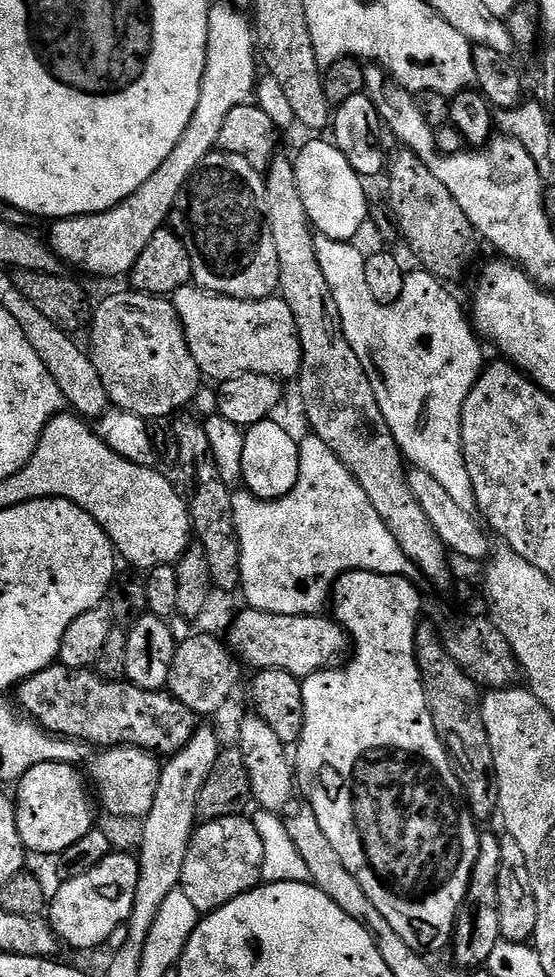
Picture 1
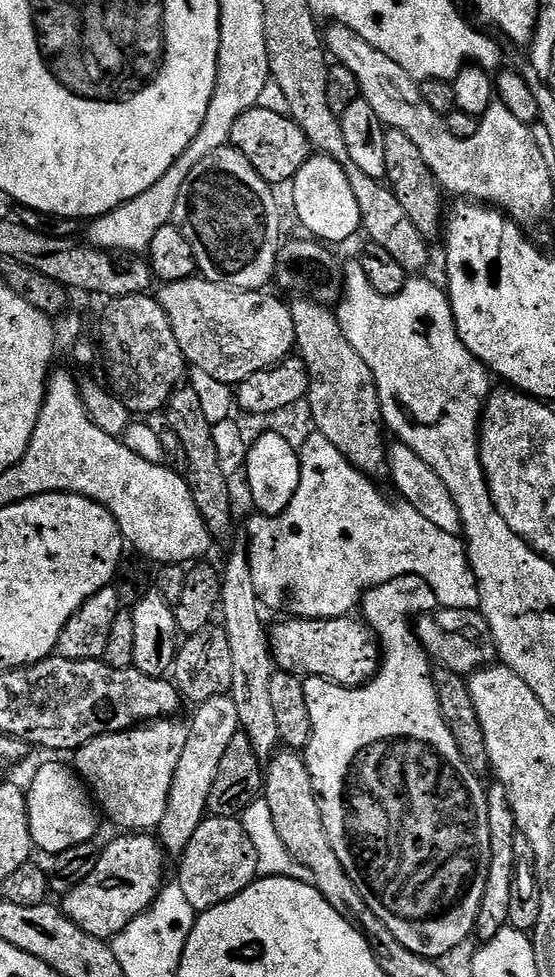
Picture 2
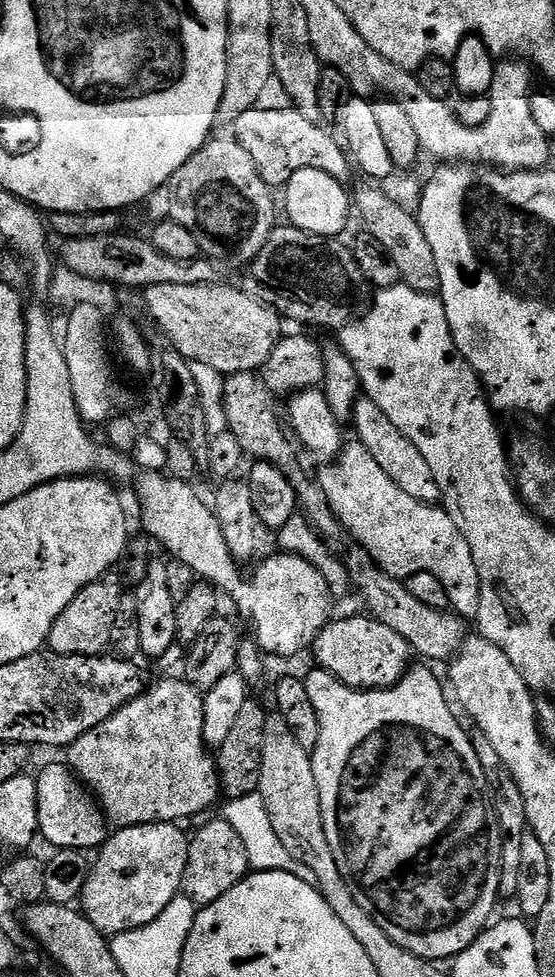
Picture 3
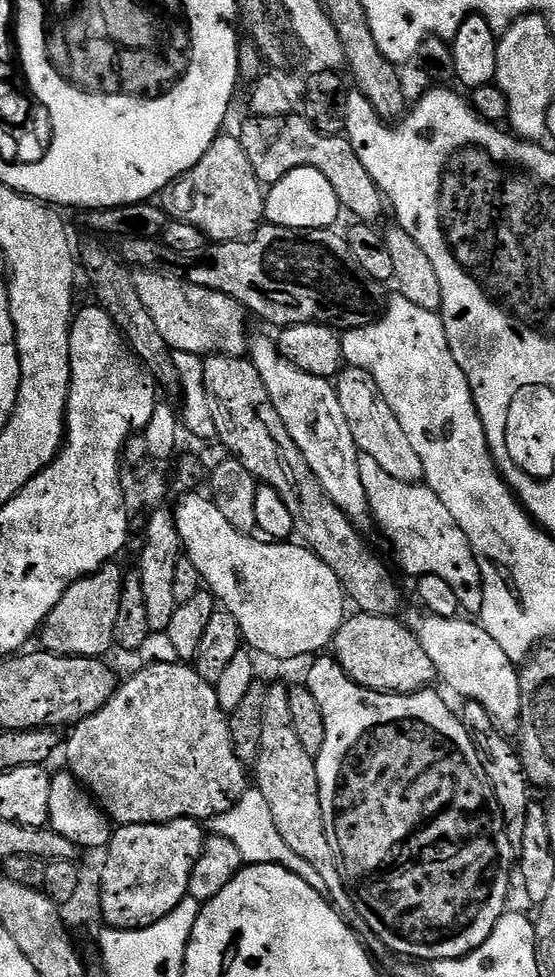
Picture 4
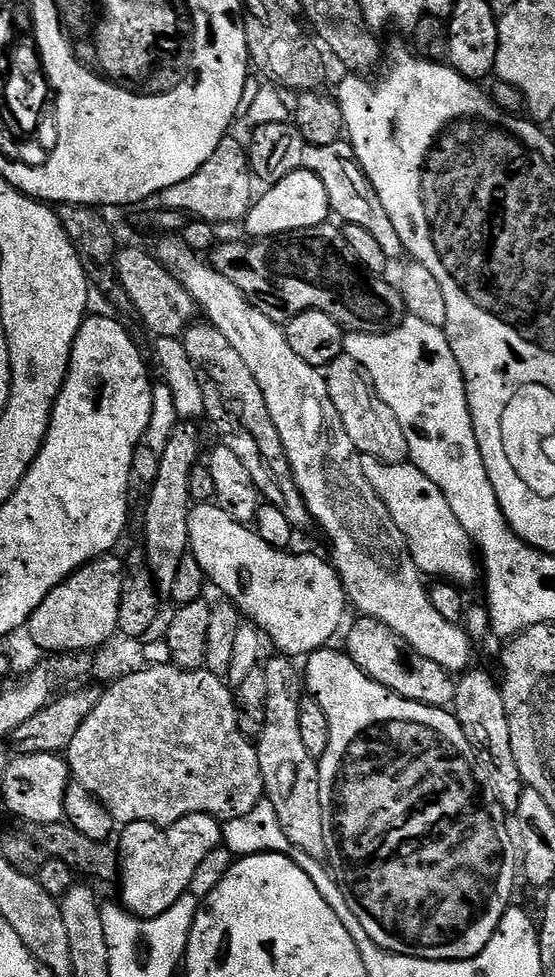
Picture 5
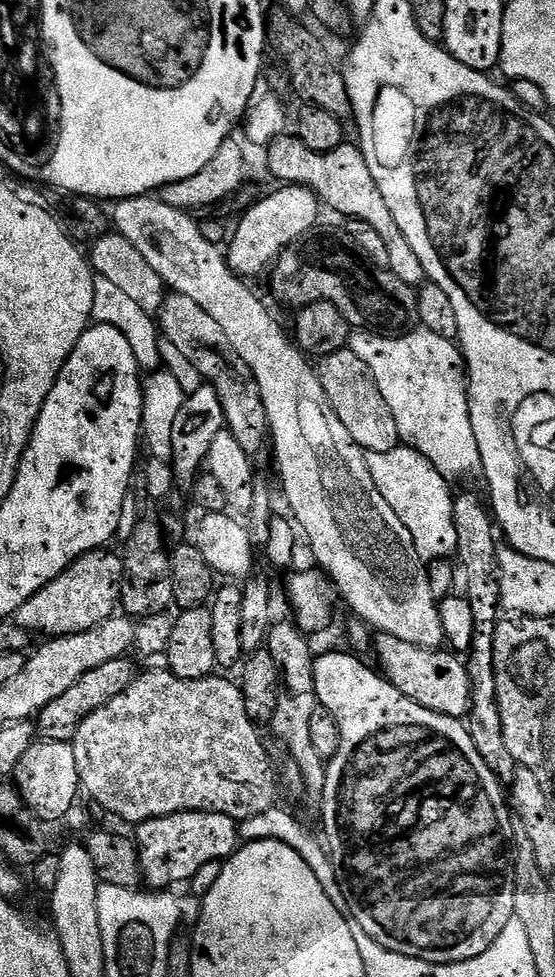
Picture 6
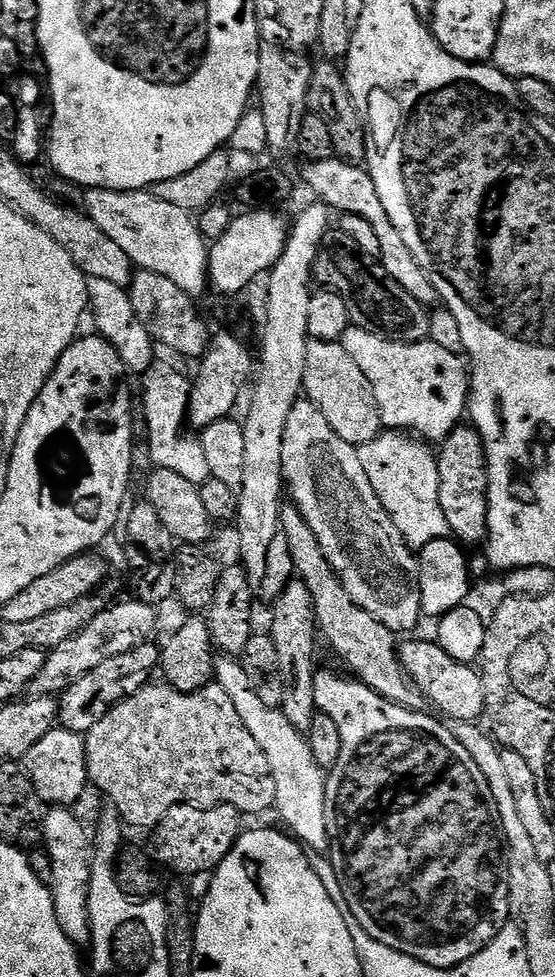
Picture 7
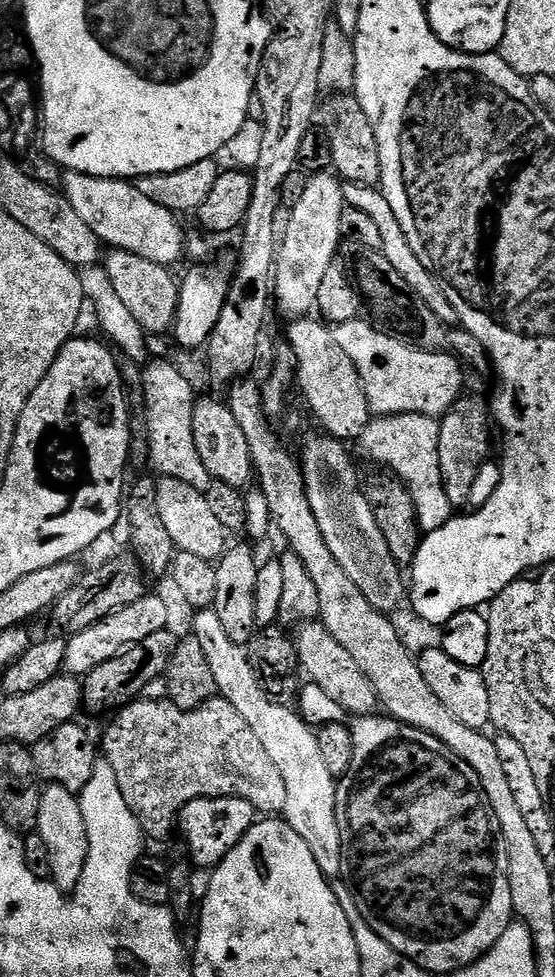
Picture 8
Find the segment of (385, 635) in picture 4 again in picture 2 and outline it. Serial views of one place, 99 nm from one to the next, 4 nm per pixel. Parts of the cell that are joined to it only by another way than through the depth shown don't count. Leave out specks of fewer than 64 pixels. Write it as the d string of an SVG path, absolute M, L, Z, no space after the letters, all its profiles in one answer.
M351 615L329 620L287 619L270 628L272 663L279 671L304 678L317 676L344 688L358 688L376 675L382 653L376 633L363 619Z

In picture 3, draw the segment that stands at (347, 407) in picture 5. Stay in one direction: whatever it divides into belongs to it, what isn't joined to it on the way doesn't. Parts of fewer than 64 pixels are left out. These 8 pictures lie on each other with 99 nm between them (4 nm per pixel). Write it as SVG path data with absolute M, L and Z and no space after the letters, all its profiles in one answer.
M361 398L356 401L350 424L356 427L355 439L358 443L370 450L374 462L382 466L382 471L405 494L410 494L410 498L418 498L418 502L423 504L436 506L441 503L438 482L434 482L434 474L426 458L418 454L418 446L414 446L414 442L410 442L410 438L406 438L406 434L402 434L402 430L398 430L398 426L394 426L394 422L390 422L390 418L386 418L386 414L382 414L382 410L372 400Z

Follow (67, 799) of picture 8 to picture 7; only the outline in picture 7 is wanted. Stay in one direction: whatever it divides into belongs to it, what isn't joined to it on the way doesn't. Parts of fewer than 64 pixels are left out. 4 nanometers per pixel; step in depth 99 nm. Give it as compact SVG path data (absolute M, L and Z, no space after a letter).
M52 806L44 813L44 839L43 847L46 849L52 863L52 901L54 902L54 914L58 918L58 926L62 926L62 934L77 946L87 945L92 938L92 923L88 913L88 895L90 894L90 882L92 881L92 861L94 859L94 840L84 829L84 824L72 813L68 806Z

